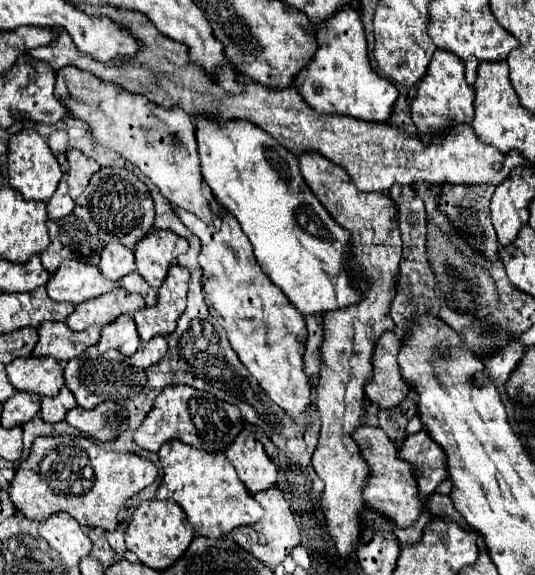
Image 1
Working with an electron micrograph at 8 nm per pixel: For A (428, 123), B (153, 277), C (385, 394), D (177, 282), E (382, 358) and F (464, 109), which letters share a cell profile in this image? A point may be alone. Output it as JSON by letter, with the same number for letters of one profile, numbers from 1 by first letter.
{"A":1,"B":2,"C":3,"D":4,"E":3,"F":1}

